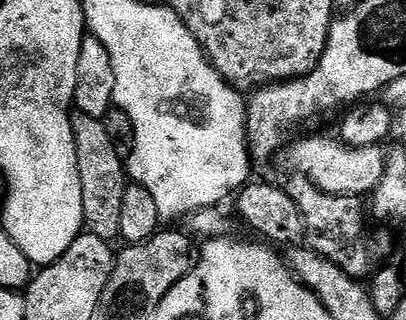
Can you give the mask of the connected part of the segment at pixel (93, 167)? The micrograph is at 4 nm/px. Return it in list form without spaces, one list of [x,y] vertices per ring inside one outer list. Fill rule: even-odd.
[[[78,111],[71,114],[73,143],[77,145],[77,171],[81,171],[81,207],[86,232],[114,242],[121,231],[121,206],[129,178],[124,158],[117,155],[117,147],[105,131],[105,123]]]

